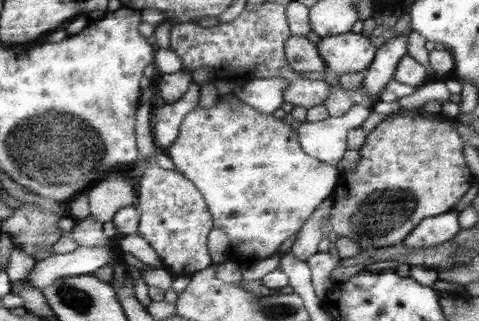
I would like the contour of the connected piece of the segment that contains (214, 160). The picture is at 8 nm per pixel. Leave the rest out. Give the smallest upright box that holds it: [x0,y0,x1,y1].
[165,96,340,263]

